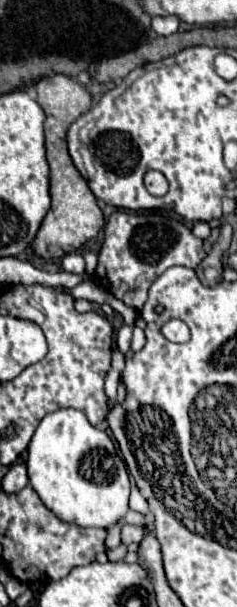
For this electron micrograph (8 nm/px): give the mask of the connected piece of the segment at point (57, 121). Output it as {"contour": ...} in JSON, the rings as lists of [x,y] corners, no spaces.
{"contour":[[[53,75],[53,77],[43,77],[37,83],[37,103],[47,113],[45,145],[47,145],[47,161],[51,167],[49,183],[51,183],[51,199],[53,199],[51,211],[43,219],[43,225],[33,243],[35,255],[43,259],[59,259],[67,253],[77,251],[85,241],[97,237],[97,233],[105,225],[103,211],[99,209],[93,191],[89,189],[87,181],[73,165],[67,151],[67,129],[77,117],[81,117],[91,109],[91,101],[93,101],[91,93],[71,77]]]}

